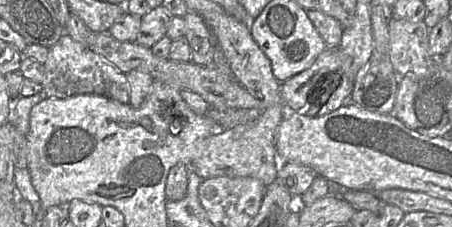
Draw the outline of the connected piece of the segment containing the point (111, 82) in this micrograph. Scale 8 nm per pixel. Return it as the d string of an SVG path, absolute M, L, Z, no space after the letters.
M64 34L56 44L49 48L47 60L43 66L44 78L41 86L47 97L64 99L79 94L93 94L123 104L130 102L126 74L88 47L73 40L68 34Z

